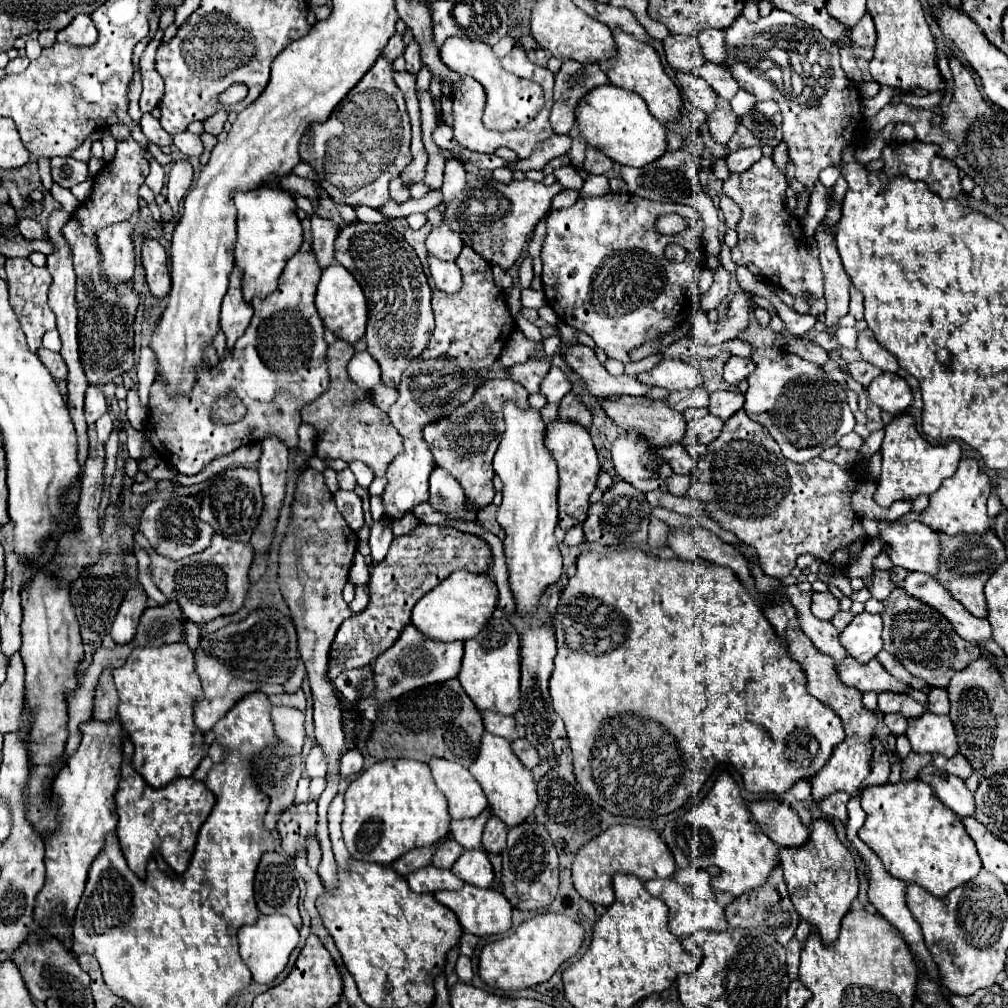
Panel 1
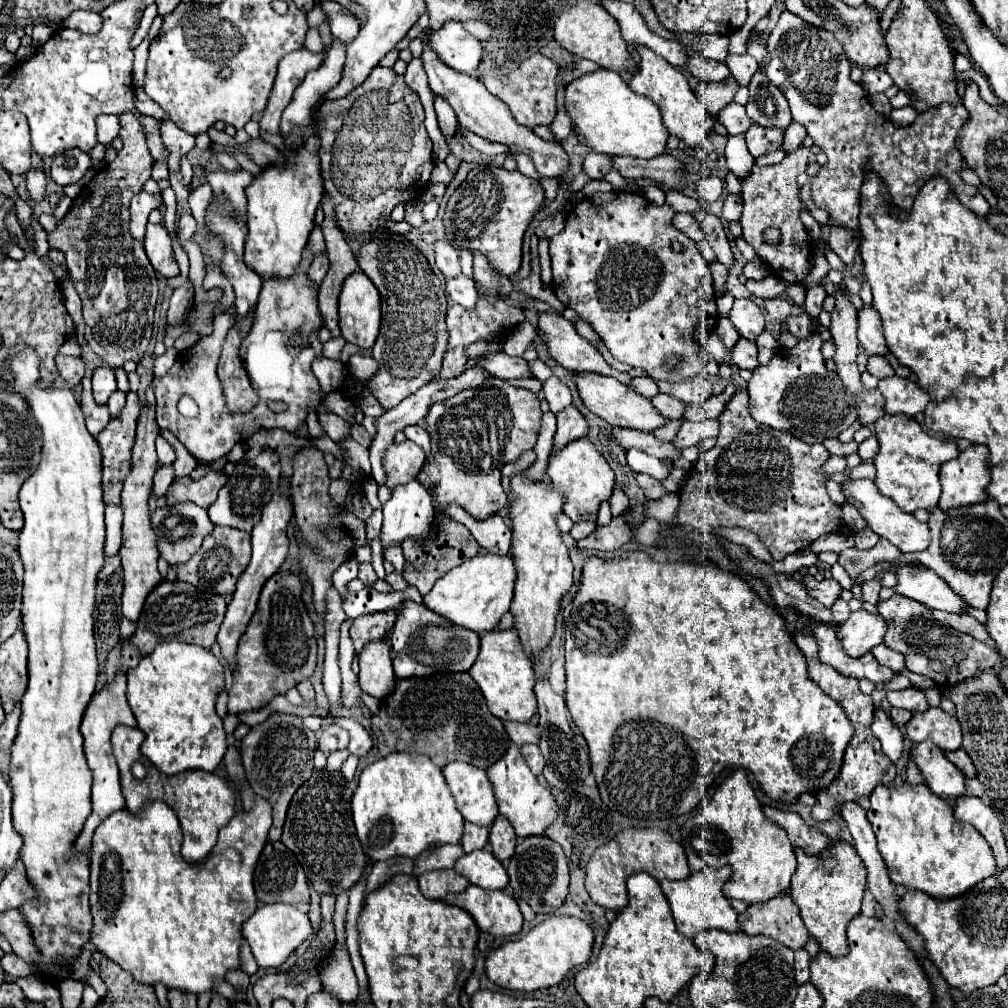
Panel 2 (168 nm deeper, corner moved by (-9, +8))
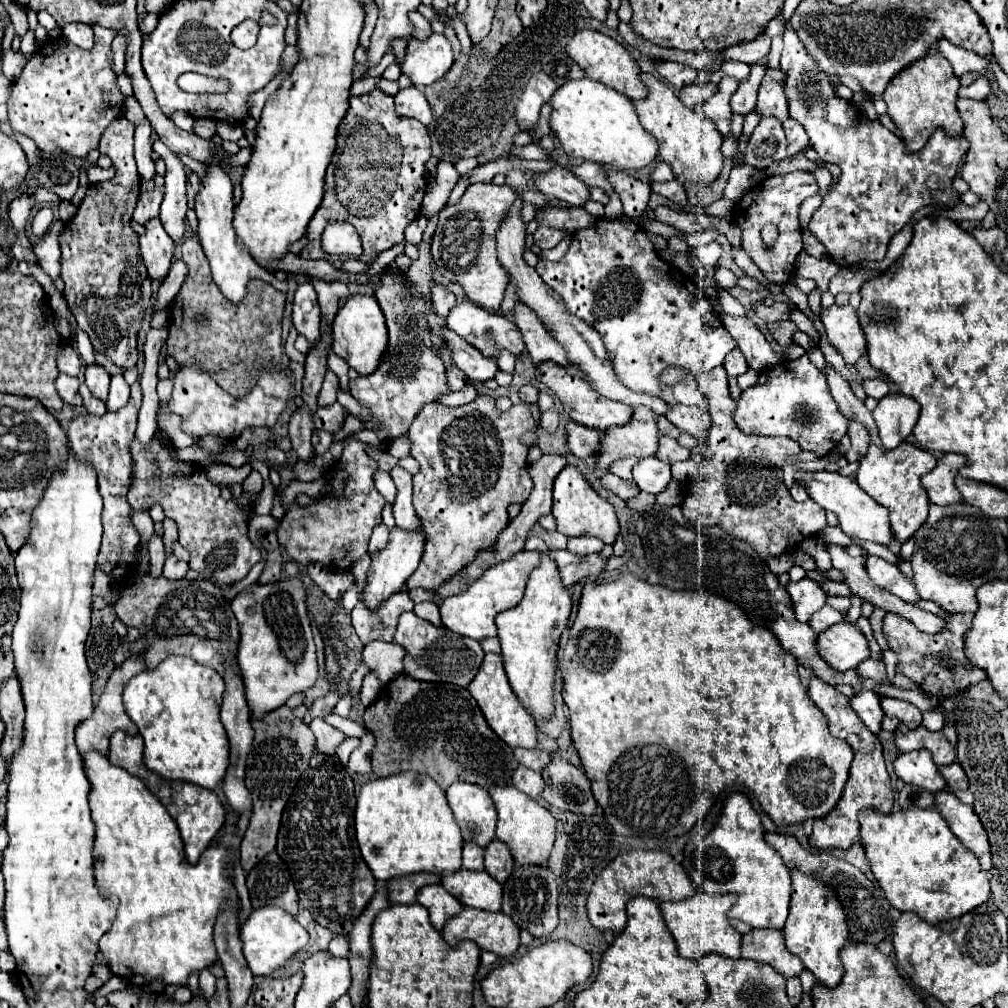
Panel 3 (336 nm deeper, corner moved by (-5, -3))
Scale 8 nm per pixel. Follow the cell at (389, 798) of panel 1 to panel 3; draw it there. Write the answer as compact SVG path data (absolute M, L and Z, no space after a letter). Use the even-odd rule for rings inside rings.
M401 772L401 774L377 778L363 784L357 798L355 832L357 832L357 842L363 854L363 860L367 862L373 876L381 882L387 882L395 876L407 876L417 872L447 874L447 872L461 870L463 836L459 830L459 824L455 822L451 814L445 792L429 776L415 774L415 772Z

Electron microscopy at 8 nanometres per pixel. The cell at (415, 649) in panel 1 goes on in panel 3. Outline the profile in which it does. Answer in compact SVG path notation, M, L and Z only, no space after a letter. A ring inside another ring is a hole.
M413 612L401 614L393 642L401 644L407 650L405 674L425 682L447 682L447 684L467 686L475 678L485 656L477 640L453 634L447 628L435 628L433 624L417 618Z

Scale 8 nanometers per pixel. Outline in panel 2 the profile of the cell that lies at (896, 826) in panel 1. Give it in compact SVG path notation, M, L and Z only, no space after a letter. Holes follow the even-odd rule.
M903 783L899 787L877 785L871 793L871 807L867 811L867 819L875 831L879 853L889 869L893 883L897 885L907 885L909 889L925 891L935 899L951 899L965 893L969 887L983 881L985 877L993 875L995 857L989 845L985 845L981 833L977 833L977 829L973 829L971 825L957 821L953 817L953 805L931 793L925 783L921 785Z

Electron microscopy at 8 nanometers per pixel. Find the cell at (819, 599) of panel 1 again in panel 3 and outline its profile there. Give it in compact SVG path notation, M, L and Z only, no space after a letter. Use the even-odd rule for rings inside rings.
M807 576L799 582L789 582L785 590L791 596L795 618L799 622L807 622L813 612L825 606L825 600L827 600L827 594L821 590L821 586Z

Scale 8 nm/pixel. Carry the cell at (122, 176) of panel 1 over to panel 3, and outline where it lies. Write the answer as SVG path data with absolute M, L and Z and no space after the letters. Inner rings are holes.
M117 118L107 126L101 138L101 144L99 144L99 152L107 154L113 160L117 168L117 176L109 182L87 188L87 194L75 218L65 224L65 230L59 236L61 278L65 282L63 296L69 304L69 310L77 318L79 328L83 328L89 334L93 348L99 352L105 352L121 368L133 368L137 364L137 358L139 358L137 332L141 328L145 308L151 306L151 280L147 276L147 268L139 254L139 242L137 242L139 236L129 226L137 198L139 198L139 180L141 180L137 174L135 158L133 158L133 132L135 132L135 126L125 118Z

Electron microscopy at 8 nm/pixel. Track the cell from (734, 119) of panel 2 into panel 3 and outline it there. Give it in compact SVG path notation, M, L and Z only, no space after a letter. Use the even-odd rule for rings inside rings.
M723 78L719 82L717 94L713 98L709 98L705 104L697 106L697 112L707 116L709 120L713 120L717 130L723 136L727 136L731 130L731 108L727 104L729 104L729 98L735 90L737 90L737 82L733 78Z

